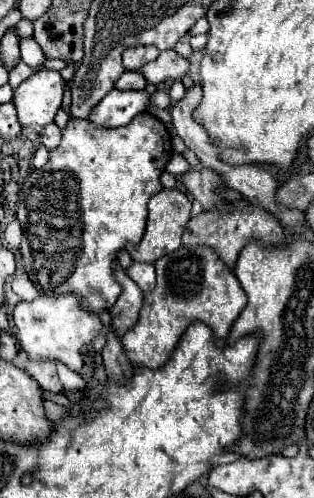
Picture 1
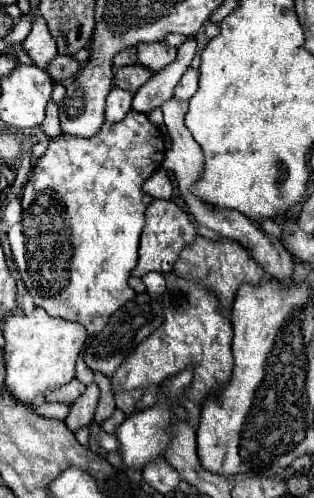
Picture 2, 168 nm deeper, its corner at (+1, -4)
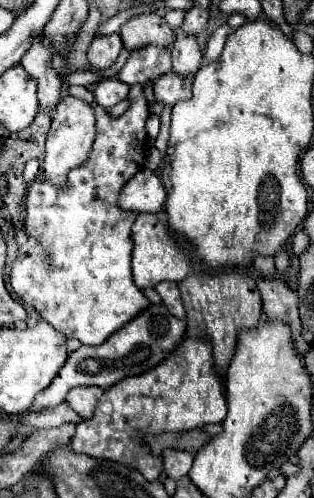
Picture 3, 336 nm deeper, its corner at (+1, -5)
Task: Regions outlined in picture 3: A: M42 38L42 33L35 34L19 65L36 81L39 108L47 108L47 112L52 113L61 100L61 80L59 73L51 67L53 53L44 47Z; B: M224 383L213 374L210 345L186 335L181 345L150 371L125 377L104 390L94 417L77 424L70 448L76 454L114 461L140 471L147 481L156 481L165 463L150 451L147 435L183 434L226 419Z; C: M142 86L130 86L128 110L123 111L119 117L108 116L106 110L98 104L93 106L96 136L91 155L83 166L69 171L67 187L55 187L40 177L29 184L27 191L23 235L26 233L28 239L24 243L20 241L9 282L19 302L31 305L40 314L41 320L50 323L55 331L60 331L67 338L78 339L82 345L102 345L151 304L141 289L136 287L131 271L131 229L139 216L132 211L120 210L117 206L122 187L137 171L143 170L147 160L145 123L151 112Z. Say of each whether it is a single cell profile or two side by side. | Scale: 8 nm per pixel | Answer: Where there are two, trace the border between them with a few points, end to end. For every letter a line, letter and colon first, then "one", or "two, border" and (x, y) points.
A: one
B: one
C: one

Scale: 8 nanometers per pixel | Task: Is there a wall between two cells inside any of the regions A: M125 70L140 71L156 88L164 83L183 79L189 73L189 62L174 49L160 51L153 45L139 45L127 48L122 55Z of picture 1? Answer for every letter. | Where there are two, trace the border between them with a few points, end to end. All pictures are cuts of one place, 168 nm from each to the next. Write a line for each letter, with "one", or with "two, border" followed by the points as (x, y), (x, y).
A: two, border (160, 51), (150, 61), (140, 71)

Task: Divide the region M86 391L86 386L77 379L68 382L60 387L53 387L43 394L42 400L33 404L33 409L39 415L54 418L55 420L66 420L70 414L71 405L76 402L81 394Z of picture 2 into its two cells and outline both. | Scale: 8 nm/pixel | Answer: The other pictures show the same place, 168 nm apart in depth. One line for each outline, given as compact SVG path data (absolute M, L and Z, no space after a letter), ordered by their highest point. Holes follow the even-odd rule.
M75 379L68 382L68 384L64 384L60 387L53 387L52 390L45 392L42 400L45 403L62 402L72 405L72 403L76 402L76 399L85 391L86 386Z
M40 401L36 404L33 404L33 409L39 415L54 418L55 420L66 420L68 414L70 414L71 405L68 403L56 402L56 403L45 403Z

